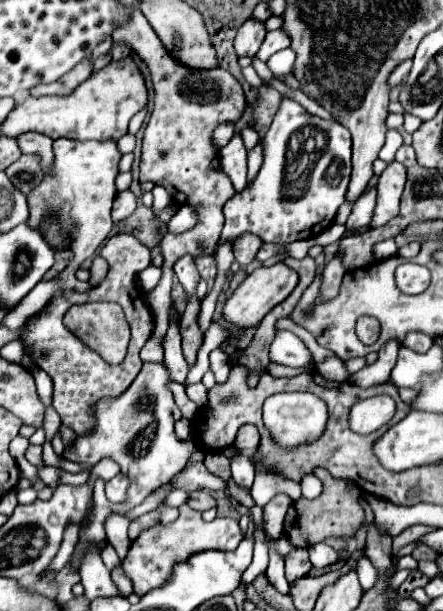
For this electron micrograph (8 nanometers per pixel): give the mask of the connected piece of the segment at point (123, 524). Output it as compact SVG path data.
M113 514L107 518L105 522L105 530L107 530L107 538L109 542L115 546L119 558L123 560L127 556L127 550L129 550L129 536L127 536L127 530L129 530L129 524L131 520L125 518L125 516L119 516L119 514Z

